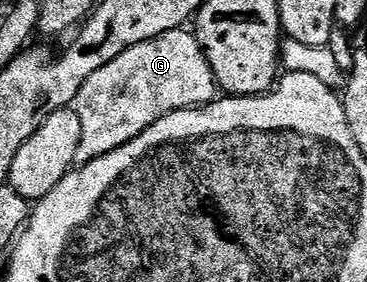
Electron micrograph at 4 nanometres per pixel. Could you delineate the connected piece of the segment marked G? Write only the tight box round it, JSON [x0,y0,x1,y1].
[74,28,217,165]

